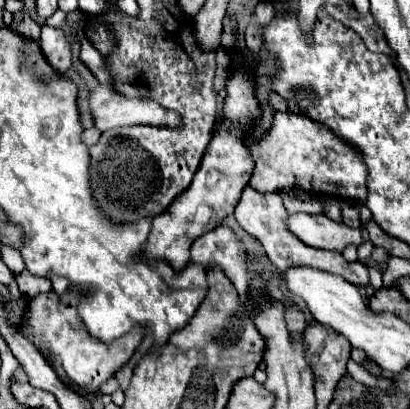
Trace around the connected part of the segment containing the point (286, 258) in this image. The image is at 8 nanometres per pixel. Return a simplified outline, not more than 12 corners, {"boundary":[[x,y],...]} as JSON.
{"boundary":[[251,189],[235,207],[239,225],[279,269],[309,265],[367,285],[369,271],[337,251],[307,247],[285,225],[279,193]]}

